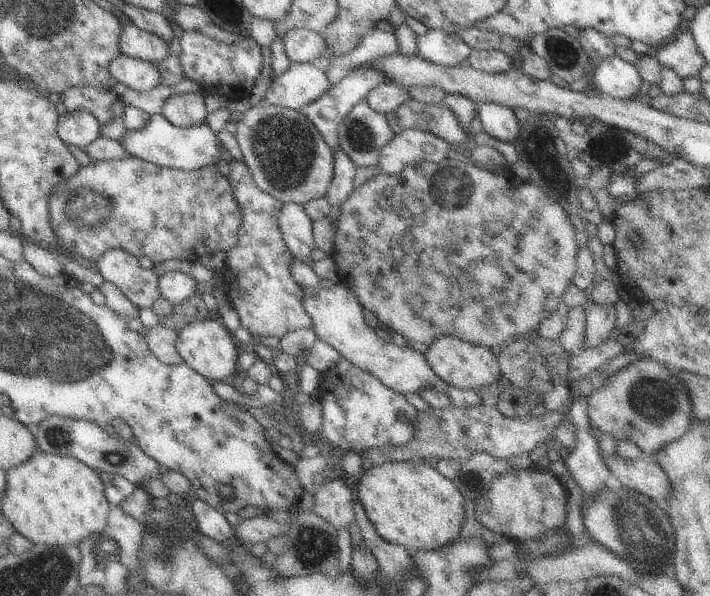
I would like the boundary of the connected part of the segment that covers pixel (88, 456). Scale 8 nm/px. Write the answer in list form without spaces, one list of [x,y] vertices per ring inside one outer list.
[[[60,415],[46,417],[38,425],[35,441],[38,450],[46,454],[56,454],[77,458],[95,471],[101,473],[118,474],[135,484],[137,487],[148,480],[160,479],[160,464],[150,458],[140,448],[140,445],[122,437],[110,436],[102,426],[92,421],[79,421]]]

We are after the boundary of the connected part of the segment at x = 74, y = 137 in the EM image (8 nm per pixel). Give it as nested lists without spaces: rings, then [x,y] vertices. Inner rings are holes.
[[[67,112],[59,116],[57,133],[62,142],[83,149],[101,136],[100,126],[98,119],[89,112]]]

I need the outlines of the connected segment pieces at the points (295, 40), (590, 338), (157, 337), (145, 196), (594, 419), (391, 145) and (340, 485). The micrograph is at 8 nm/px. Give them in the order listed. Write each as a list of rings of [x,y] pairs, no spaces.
[[[292,28],[285,32],[282,41],[287,57],[294,64],[312,63],[327,51],[323,35],[309,28]]]
[[[594,304],[587,309],[586,334],[583,349],[596,348],[605,343],[616,325],[615,305],[600,306]]]
[[[157,324],[149,329],[145,337],[148,348],[156,355],[156,358],[167,365],[180,364],[183,358],[178,354],[175,348],[175,340],[177,332],[164,326]]]
[[[136,157],[118,158],[116,160],[90,163],[89,165],[82,166],[72,178],[62,180],[58,186],[54,186],[52,196],[50,196],[50,202],[48,202],[48,210],[50,210],[52,230],[54,230],[56,236],[58,236],[58,247],[69,250],[78,259],[93,266],[98,262],[99,258],[102,258],[104,252],[108,252],[108,250],[112,250],[112,248],[126,250],[126,252],[130,252],[130,254],[136,256],[136,258],[149,258],[156,264],[158,264],[158,262],[164,262],[164,260],[197,262],[205,254],[212,256],[222,250],[224,250],[224,252],[232,250],[232,248],[236,246],[236,242],[238,242],[238,228],[242,226],[242,212],[240,212],[238,202],[236,202],[236,198],[234,198],[234,192],[229,178],[220,174],[220,170],[218,170],[216,164],[208,164],[208,166],[202,166],[202,168],[188,171],[178,168],[173,169],[156,166],[151,162],[146,162]]]
[[[653,357],[642,358],[642,360],[638,360],[638,362],[632,362],[630,366],[626,366],[626,368],[622,368],[620,372],[613,374],[610,378],[607,378],[589,397],[589,407],[588,407],[588,416],[590,416],[590,424],[592,424],[592,429],[599,430],[597,433],[597,437],[601,434],[610,434],[610,436],[614,436],[617,441],[620,440],[632,440],[634,444],[638,444],[640,446],[640,451],[646,452],[646,454],[655,454],[656,452],[660,452],[666,444],[670,444],[670,442],[674,442],[674,440],[678,440],[678,438],[682,438],[682,434],[686,434],[688,430],[690,430],[690,420],[694,417],[692,410],[692,400],[690,400],[690,394],[688,394],[688,390],[686,390],[686,384],[678,378],[678,374],[676,374],[676,368],[669,367],[667,364],[660,363]]]
[[[406,129],[380,150],[379,163],[382,173],[398,175],[408,165],[416,162],[442,162],[454,144],[420,129]]]
[[[342,479],[325,480],[307,502],[316,516],[330,522],[336,530],[348,527],[355,520],[353,503],[352,492]]]

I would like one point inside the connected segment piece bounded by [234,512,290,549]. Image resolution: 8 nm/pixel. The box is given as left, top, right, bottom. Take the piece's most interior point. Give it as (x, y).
(261, 528)

